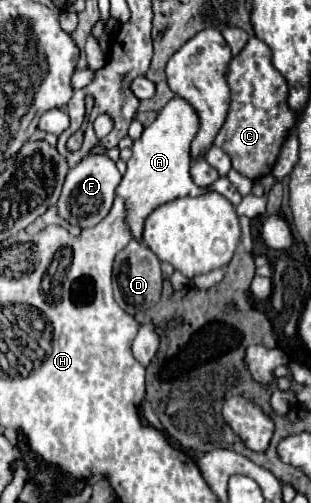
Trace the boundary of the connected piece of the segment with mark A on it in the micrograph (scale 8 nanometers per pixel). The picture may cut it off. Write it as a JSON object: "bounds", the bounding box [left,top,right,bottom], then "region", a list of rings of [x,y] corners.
{"bounds":[116,96,211,242],"region":[[[176,96],[158,112],[154,124],[144,128],[140,140],[134,142],[132,158],[128,160],[126,174],[122,176],[116,188],[116,196],[124,200],[124,208],[126,208],[124,222],[130,226],[130,234],[134,240],[142,242],[144,220],[154,208],[180,196],[188,196],[188,194],[198,196],[211,192],[208,188],[196,186],[190,180],[190,142],[196,136],[198,128],[200,122],[196,110],[184,98]]]}

